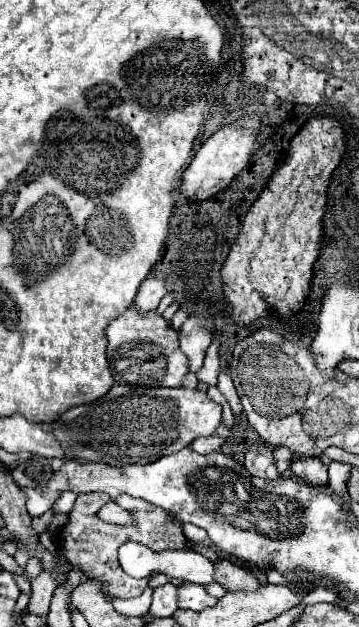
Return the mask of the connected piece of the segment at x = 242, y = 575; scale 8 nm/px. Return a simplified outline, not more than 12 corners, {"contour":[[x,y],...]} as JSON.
{"contour":[[225,558],[213,578],[227,590],[257,590],[259,580]]}

